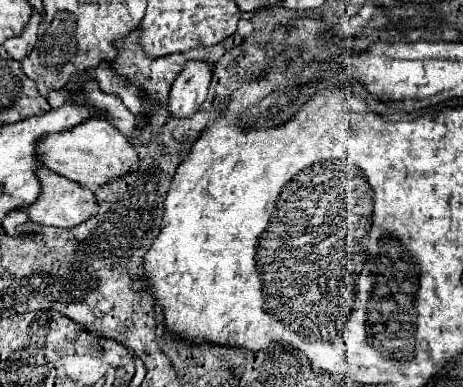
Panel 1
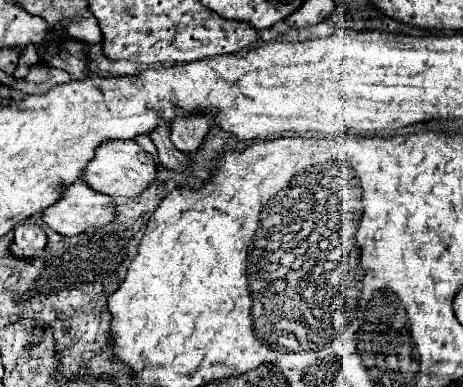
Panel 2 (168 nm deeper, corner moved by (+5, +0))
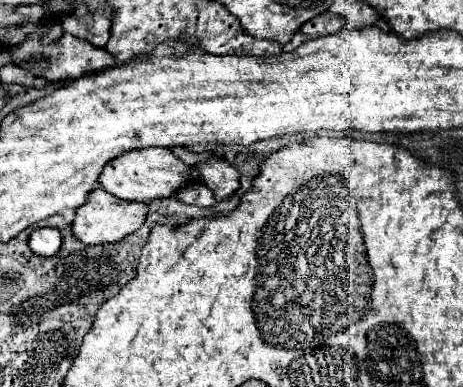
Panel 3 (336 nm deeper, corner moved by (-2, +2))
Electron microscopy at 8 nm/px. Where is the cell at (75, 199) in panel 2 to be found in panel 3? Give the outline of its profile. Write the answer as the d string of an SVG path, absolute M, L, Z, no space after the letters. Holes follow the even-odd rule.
M94 189L88 197L88 201L76 209L76 219L72 223L72 233L86 245L100 245L100 243L118 243L122 241L126 235L136 233L148 215L148 205L146 203L132 203L132 201L124 201L118 199L110 193L106 193L104 189Z

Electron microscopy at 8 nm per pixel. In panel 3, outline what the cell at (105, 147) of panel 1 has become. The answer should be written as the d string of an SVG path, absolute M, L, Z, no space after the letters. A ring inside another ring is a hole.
M138 149L138 151L128 151L124 155L120 155L116 161L110 161L102 175L100 175L100 185L124 199L124 201L152 201L152 199L166 199L172 197L174 193L178 193L180 189L184 189L184 185L190 185L192 181L198 181L200 173L196 171L196 167L186 165L180 157L176 157L170 149Z

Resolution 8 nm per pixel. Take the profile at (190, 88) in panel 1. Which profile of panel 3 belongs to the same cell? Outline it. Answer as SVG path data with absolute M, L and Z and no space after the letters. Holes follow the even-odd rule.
M206 159L204 163L198 163L196 169L200 171L204 185L212 189L216 201L224 201L240 189L238 169L234 169L224 159Z

